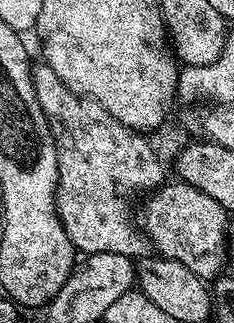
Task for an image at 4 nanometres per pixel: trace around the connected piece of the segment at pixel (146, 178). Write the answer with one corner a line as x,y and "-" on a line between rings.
45,63
35,64
32,72
34,74
36,99
40,99
40,107
48,119
50,130
54,136
54,142
56,143
56,151
58,152
58,194
54,202
58,208
58,218
62,220
64,231
68,231
68,239
72,239
75,250
82,255
89,255
91,253
115,253
116,255
124,255
131,259
141,258
143,254
147,252
148,238
145,232
136,224
135,214
134,217
130,214
130,204
133,203
134,196
136,196
137,193
149,195
167,180
166,169
162,166
162,161
158,158
157,151
146,142
147,138
139,133
138,130
124,127
114,117
109,116
105,109
98,108
98,104
96,104
95,101
91,101
88,97
80,97
77,93
72,92
60,79
60,75
56,75
56,71
52,71
50,65

